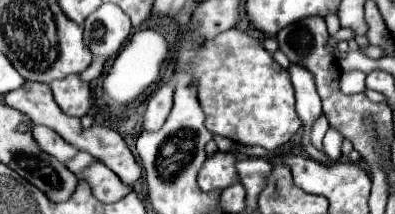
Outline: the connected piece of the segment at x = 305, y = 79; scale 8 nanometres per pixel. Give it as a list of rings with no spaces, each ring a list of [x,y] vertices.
[[[291,66],[289,68],[289,76],[291,76],[291,84],[295,88],[295,98],[297,98],[297,114],[303,122],[303,136],[301,136],[301,148],[319,162],[325,162],[323,154],[311,144],[311,128],[315,124],[315,120],[323,114],[321,110],[321,98],[315,90],[315,82],[313,76],[301,68],[301,66]]]

